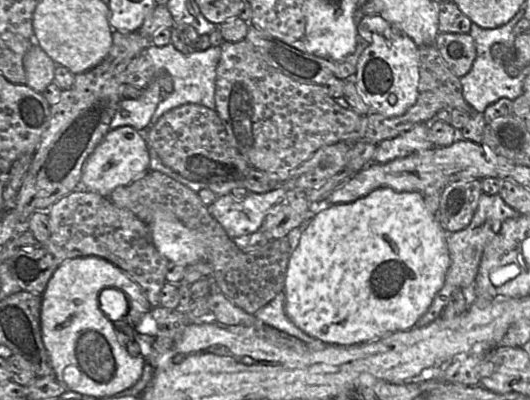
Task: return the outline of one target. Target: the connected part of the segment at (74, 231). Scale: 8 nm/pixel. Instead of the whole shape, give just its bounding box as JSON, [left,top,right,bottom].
[41,191,169,307]

